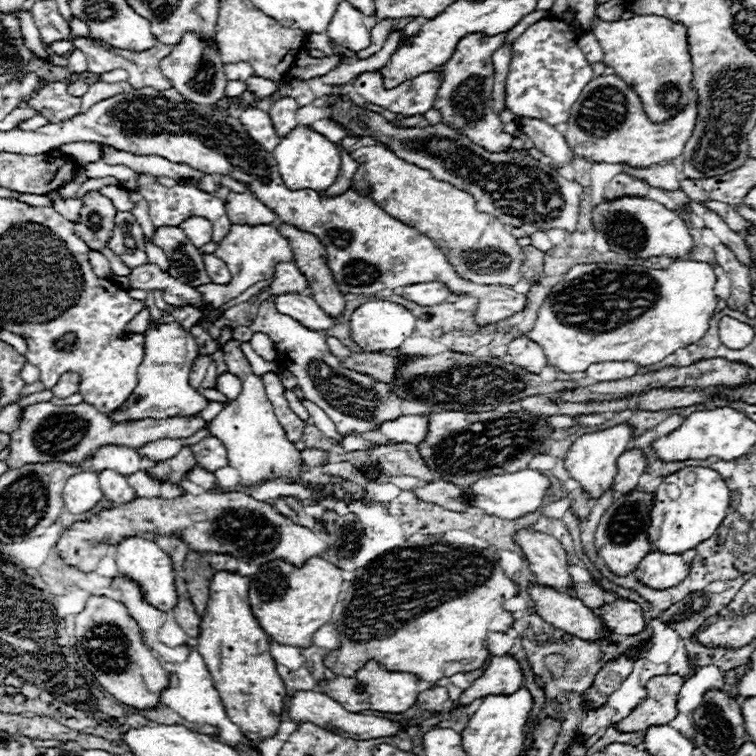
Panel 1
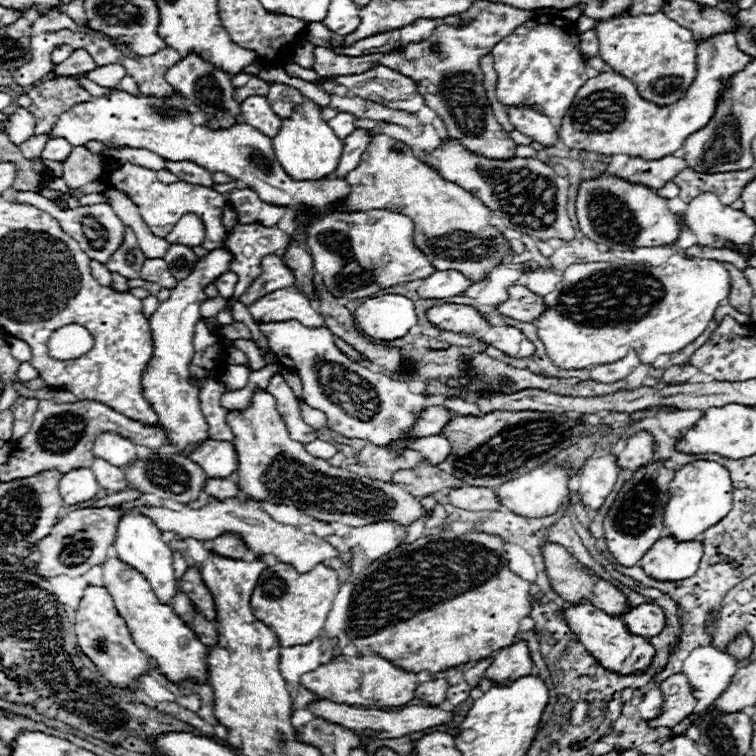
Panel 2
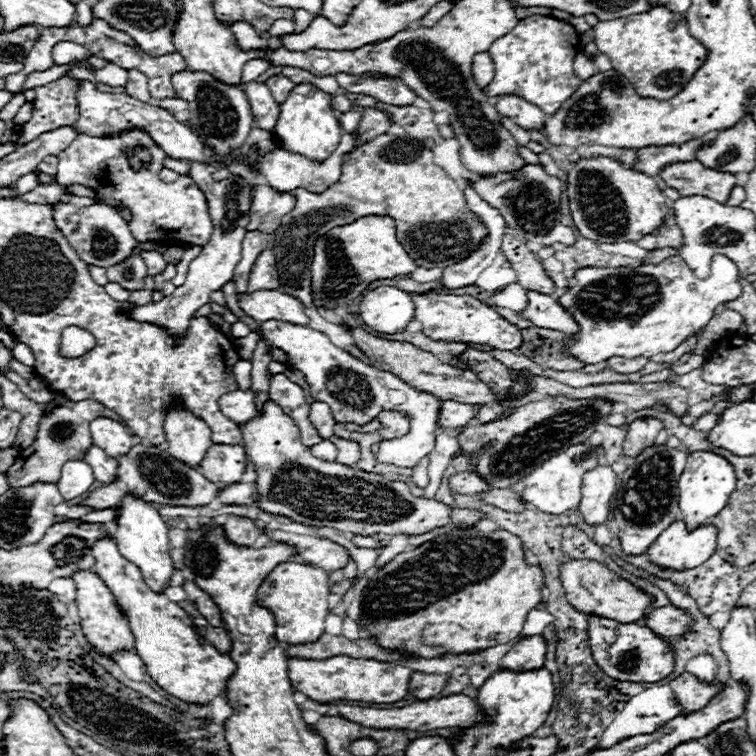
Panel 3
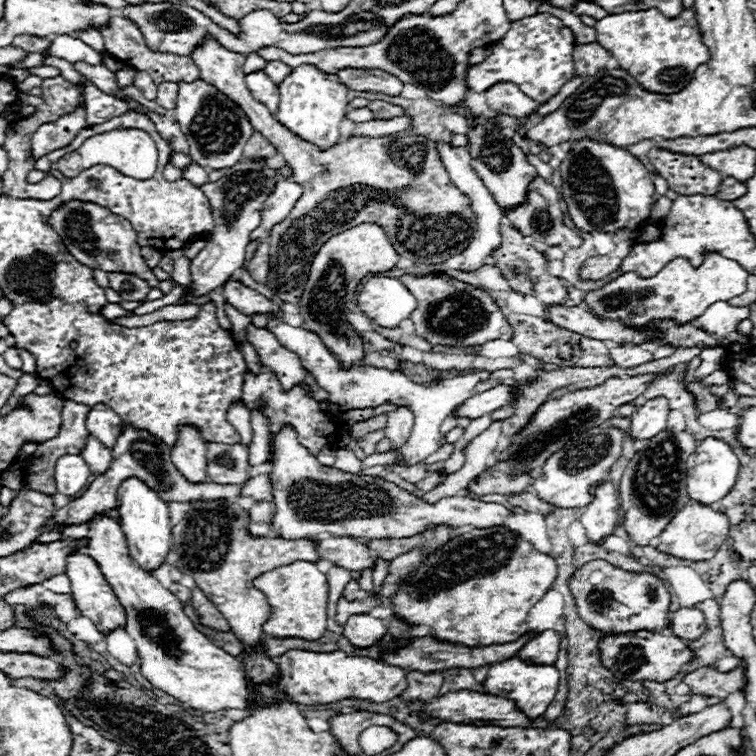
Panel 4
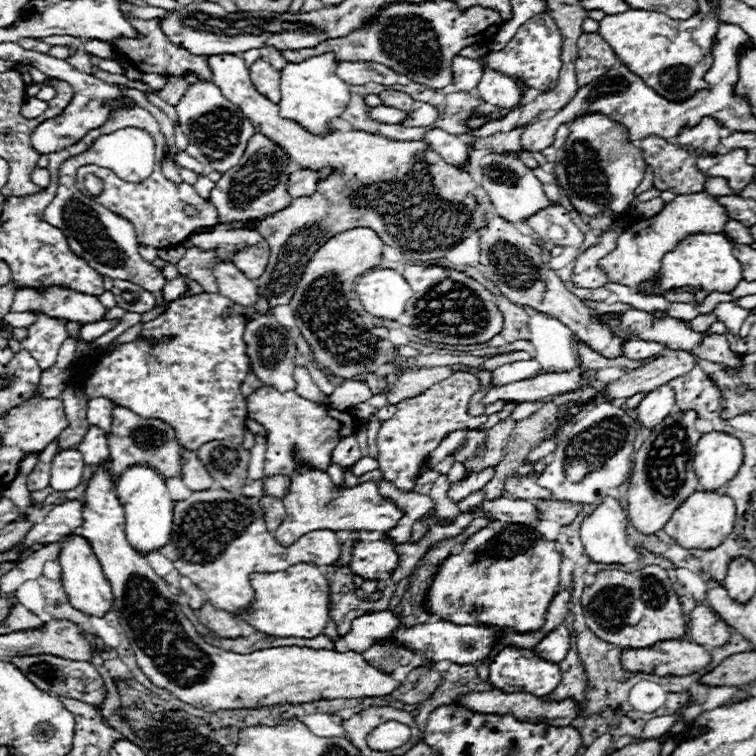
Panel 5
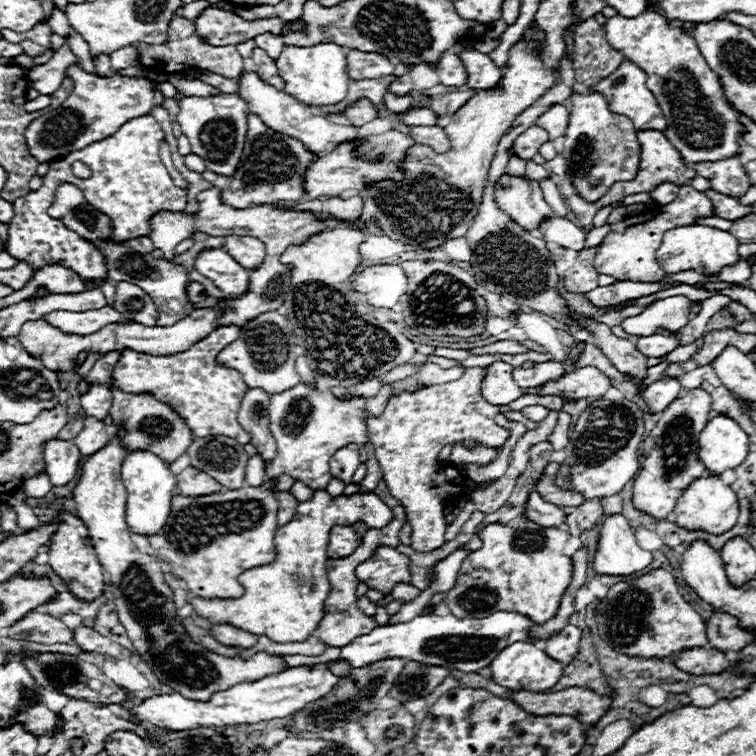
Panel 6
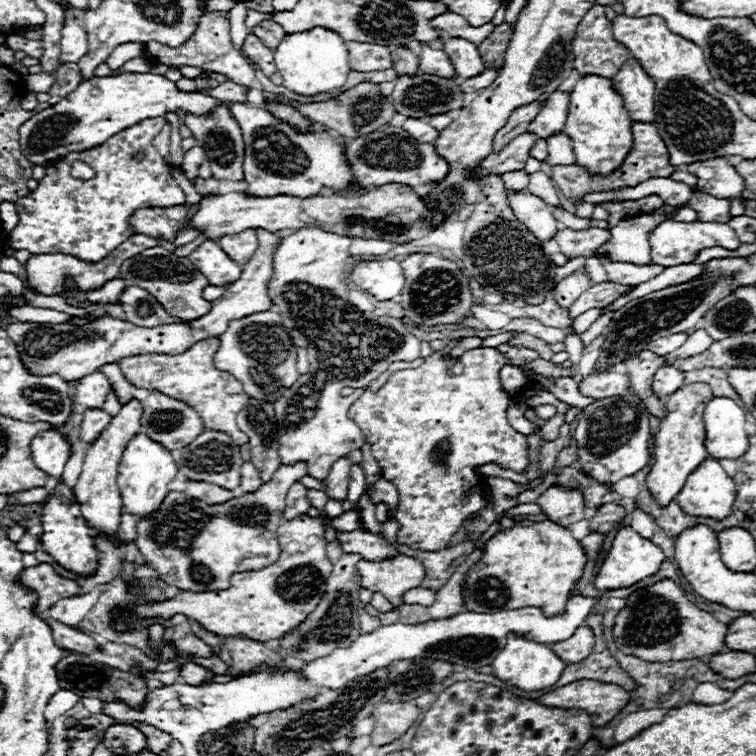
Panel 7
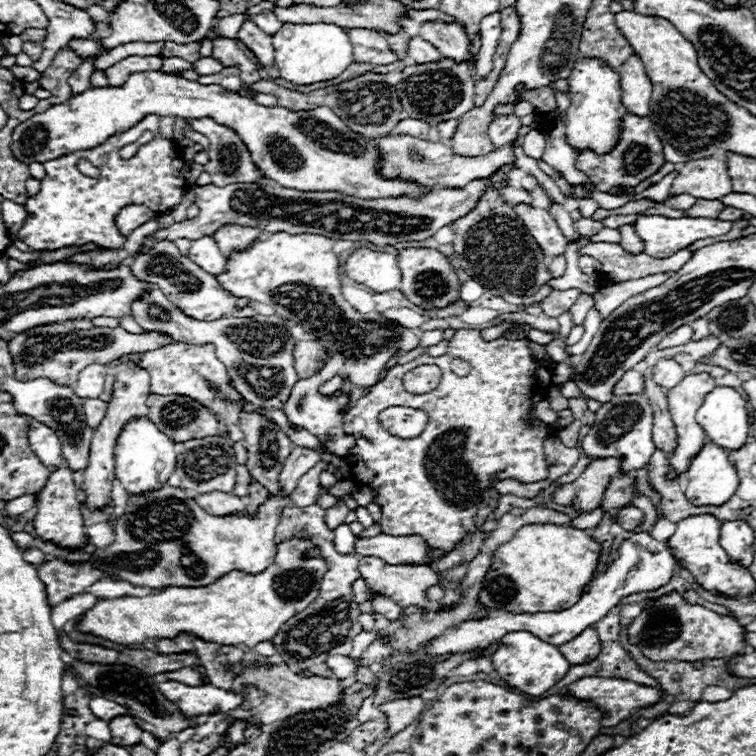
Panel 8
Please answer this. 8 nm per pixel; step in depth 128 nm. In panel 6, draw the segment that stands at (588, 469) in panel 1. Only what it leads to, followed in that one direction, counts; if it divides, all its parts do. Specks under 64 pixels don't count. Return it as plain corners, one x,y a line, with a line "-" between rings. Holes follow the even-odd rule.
606,516
600,526
600,542
594,558
594,570
608,576
630,576
652,562
652,552
638,546
634,530
626,516

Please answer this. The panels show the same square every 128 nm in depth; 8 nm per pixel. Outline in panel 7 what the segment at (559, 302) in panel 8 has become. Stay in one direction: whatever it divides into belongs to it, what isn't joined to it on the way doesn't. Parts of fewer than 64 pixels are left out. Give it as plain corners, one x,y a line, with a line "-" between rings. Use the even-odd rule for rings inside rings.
574,272
572,276
564,278
552,292
554,292
556,304
558,304
560,308
570,308
570,306
576,302
576,298
578,298
584,290
588,290
590,286
592,286
592,284
590,284
588,274
584,274
584,272

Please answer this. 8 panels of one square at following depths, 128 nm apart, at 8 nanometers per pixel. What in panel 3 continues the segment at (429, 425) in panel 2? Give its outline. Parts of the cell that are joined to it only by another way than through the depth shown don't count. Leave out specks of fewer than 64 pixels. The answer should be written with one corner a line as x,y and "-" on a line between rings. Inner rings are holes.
446,400
442,404
442,412
440,412
440,422
438,428
458,428
458,426
466,426
472,418
476,418
476,414
480,412
482,404
462,404
462,402
454,402
454,400

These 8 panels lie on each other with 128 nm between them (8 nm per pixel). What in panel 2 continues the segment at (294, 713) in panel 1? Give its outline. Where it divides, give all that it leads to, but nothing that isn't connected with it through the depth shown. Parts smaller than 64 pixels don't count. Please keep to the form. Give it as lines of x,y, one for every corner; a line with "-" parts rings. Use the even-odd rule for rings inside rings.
318,700
316,704
310,706
310,710
324,720
334,720
334,724
342,724
346,728
354,728
354,732
366,732
372,730
374,738
394,738
394,736
404,736
410,732
420,732
432,726
440,726
452,720
454,712
452,710
442,710
440,706
406,706
404,710
398,712
384,712
384,710
360,710
348,704
336,704
330,700

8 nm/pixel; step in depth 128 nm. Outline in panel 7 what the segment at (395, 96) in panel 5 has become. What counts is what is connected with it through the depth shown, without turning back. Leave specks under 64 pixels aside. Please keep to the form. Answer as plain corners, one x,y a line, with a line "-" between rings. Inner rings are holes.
404,46
392,48
392,60
394,60
394,68
398,70
398,76
402,74
416,74
418,70
418,56

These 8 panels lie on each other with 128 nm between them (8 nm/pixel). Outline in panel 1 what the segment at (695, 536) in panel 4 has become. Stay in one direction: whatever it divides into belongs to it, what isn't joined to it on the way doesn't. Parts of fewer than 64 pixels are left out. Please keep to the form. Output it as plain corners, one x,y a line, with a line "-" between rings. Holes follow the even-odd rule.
652,550
642,558
642,564
638,564
634,574
646,586
666,590
678,586
690,574
690,564
684,562
682,554
664,554

